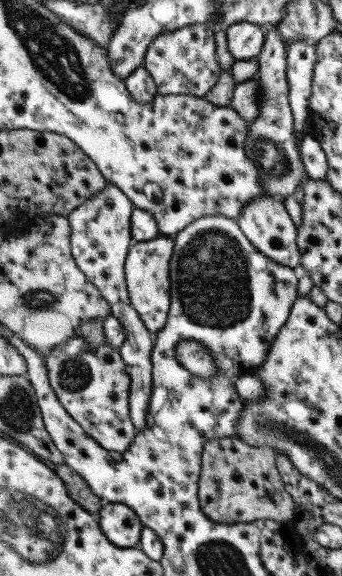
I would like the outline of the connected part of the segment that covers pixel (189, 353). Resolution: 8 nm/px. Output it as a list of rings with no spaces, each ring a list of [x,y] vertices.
[[[181,340],[176,347],[176,358],[197,378],[211,378],[217,372],[210,351],[199,341]]]

